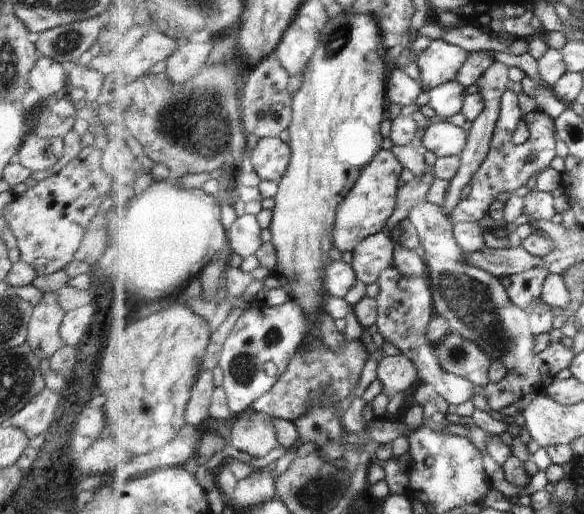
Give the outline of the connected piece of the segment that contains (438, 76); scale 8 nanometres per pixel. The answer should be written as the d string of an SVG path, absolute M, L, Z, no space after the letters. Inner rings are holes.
M433 39L431 45L416 60L421 69L424 91L458 80L461 70L470 59L470 51L447 43L445 40Z

